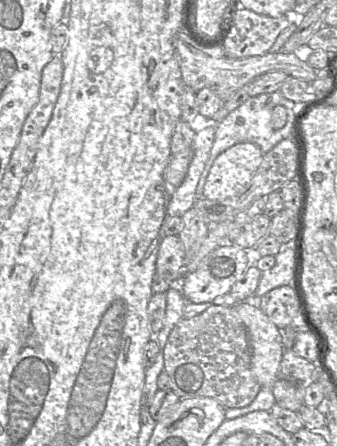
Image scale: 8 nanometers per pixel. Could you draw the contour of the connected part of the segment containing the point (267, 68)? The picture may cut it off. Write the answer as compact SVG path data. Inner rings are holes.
M182 28L173 37L173 46L184 85L195 93L203 88L209 88L218 95L222 102L256 77L271 71L283 71L288 76L308 83L316 79L315 70L307 61L300 60L294 52L281 50L273 53L269 51L256 56L232 58L226 54L224 46L213 48L199 46Z

